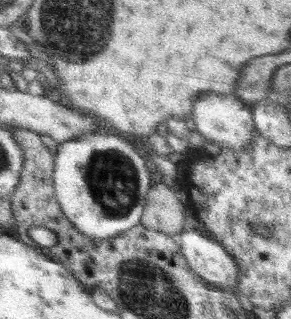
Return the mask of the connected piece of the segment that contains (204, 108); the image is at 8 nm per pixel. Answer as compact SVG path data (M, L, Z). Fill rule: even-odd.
M206 92L199 95L193 103L191 117L197 132L221 148L243 152L243 149L247 150L251 146L250 140L255 128L250 106L246 106L234 93Z

